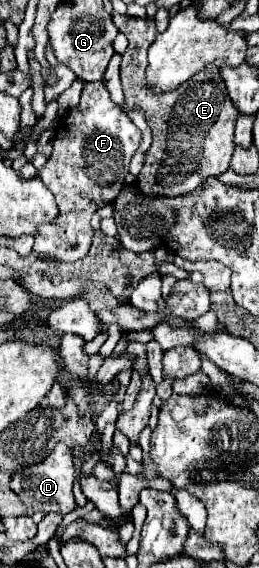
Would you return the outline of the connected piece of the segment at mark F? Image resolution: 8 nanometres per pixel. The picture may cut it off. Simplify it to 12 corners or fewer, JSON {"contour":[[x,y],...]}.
{"contour":[[102,81],[58,123],[38,169],[58,221],[34,249],[78,261],[140,129]]}

